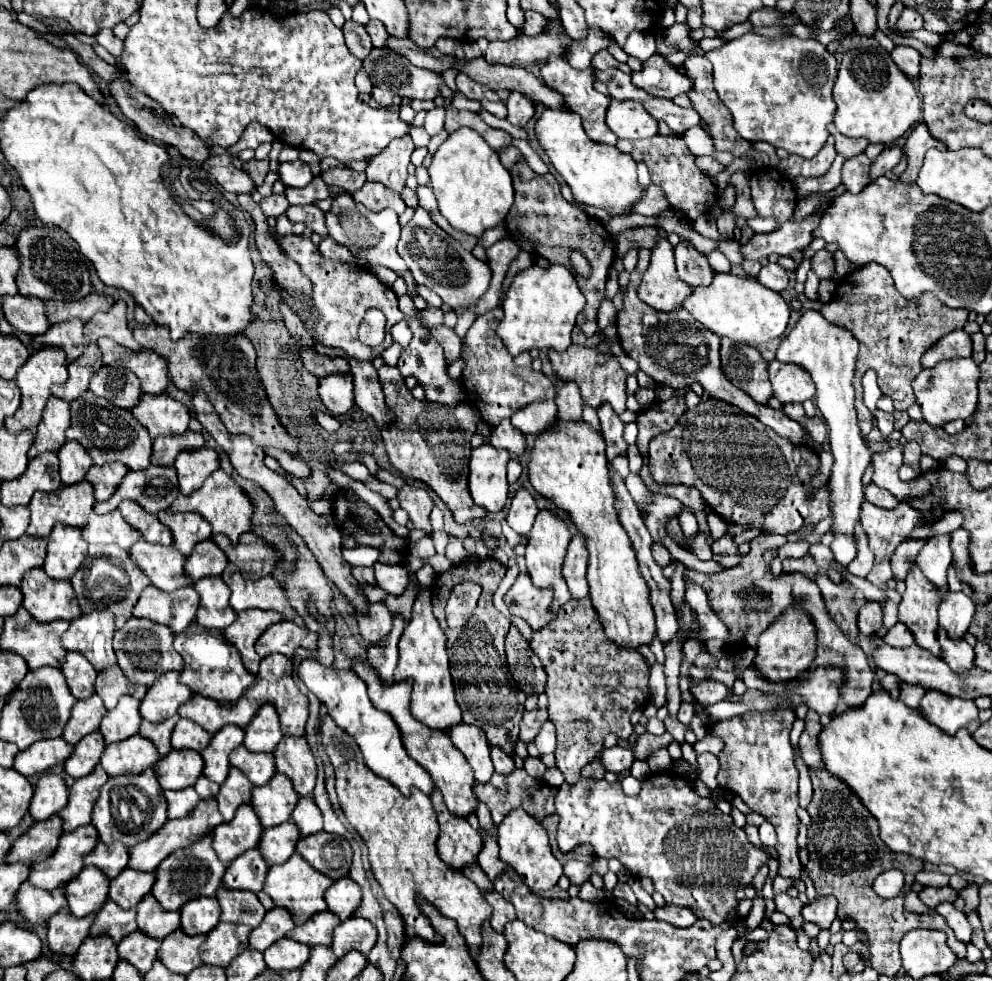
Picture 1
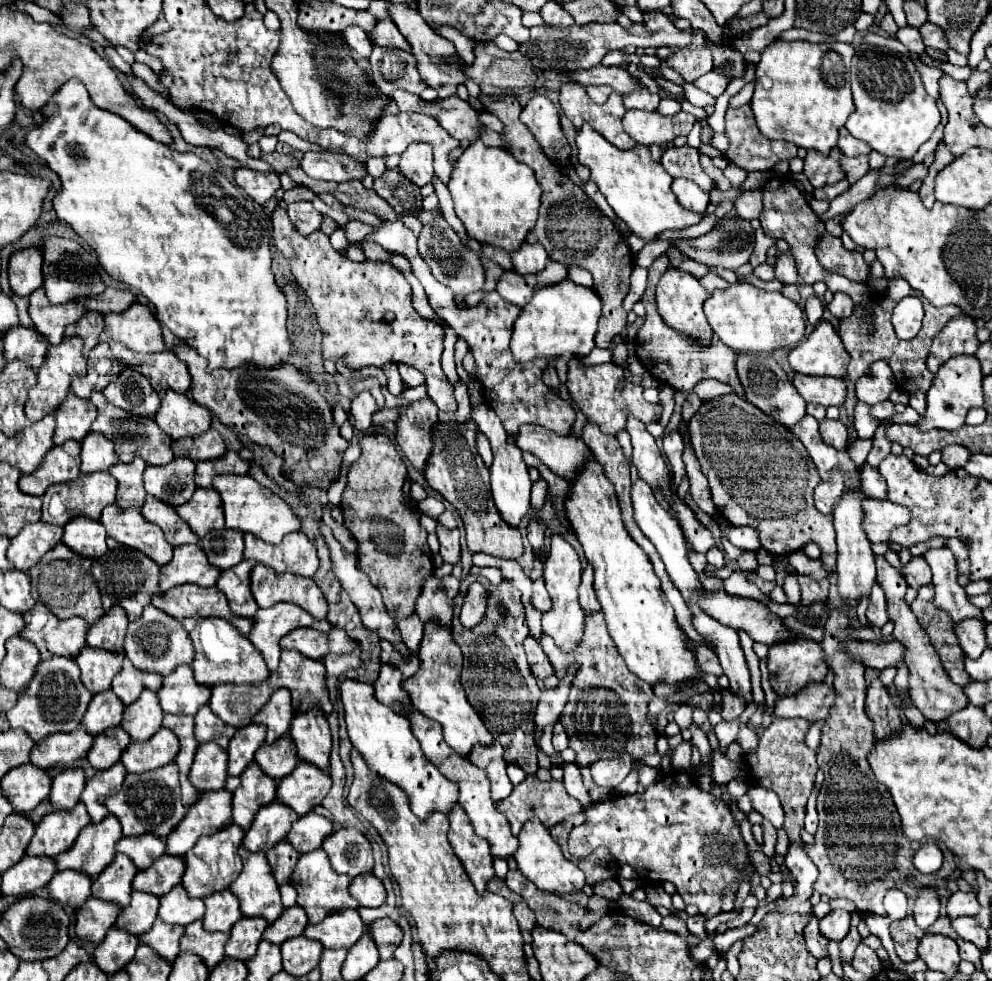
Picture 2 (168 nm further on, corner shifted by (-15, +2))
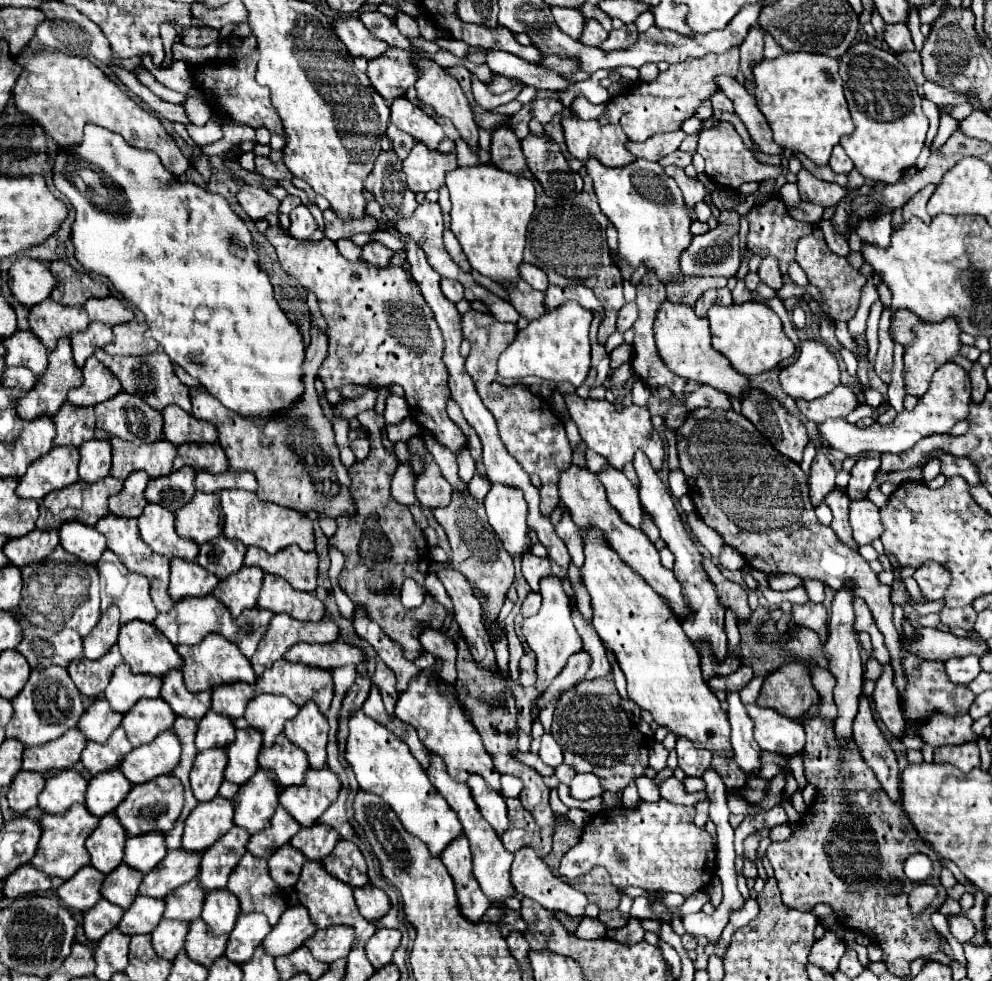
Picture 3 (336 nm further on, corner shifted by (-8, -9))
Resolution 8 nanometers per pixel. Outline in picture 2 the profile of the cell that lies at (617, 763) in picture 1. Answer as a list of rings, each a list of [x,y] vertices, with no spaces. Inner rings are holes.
[[[623,754],[621,758],[615,758],[615,760],[593,762],[589,766],[593,782],[603,788],[619,786],[625,780],[625,776],[631,772],[631,762],[633,762],[633,758],[629,754]]]

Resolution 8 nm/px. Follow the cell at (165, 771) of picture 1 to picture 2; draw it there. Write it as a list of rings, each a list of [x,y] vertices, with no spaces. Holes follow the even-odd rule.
[[[207,742],[201,744],[193,768],[189,772],[189,780],[199,792],[207,790],[221,790],[225,788],[225,778],[227,778],[227,752],[215,744]]]

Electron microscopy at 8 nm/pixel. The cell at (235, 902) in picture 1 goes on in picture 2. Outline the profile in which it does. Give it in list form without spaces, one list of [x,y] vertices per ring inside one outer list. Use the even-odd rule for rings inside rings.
[[[241,846],[239,856],[243,860],[243,872],[231,884],[231,890],[241,900],[243,916],[261,916],[269,924],[275,922],[283,912],[283,904],[279,896],[279,884],[275,882],[267,862],[267,854],[251,854]]]

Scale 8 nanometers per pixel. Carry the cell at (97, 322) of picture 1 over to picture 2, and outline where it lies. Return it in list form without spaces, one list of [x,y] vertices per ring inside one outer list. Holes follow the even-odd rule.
[[[135,302],[125,312],[105,314],[105,324],[105,338],[121,342],[133,352],[153,354],[165,348],[161,324],[155,320],[153,310],[145,304]]]

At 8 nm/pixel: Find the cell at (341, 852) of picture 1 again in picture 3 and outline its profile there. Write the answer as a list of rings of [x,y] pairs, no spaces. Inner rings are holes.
[[[340,839],[330,855],[322,859],[324,869],[350,887],[360,887],[368,883],[366,861],[360,849],[352,841]]]

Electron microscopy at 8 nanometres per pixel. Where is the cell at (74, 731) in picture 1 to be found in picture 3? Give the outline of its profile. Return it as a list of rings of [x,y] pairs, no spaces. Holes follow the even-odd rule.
[[[96,699],[82,713],[82,717],[78,721],[78,729],[86,735],[88,741],[106,743],[108,737],[112,735],[112,731],[120,725],[120,721],[122,721],[122,715],[112,711],[108,701]]]

